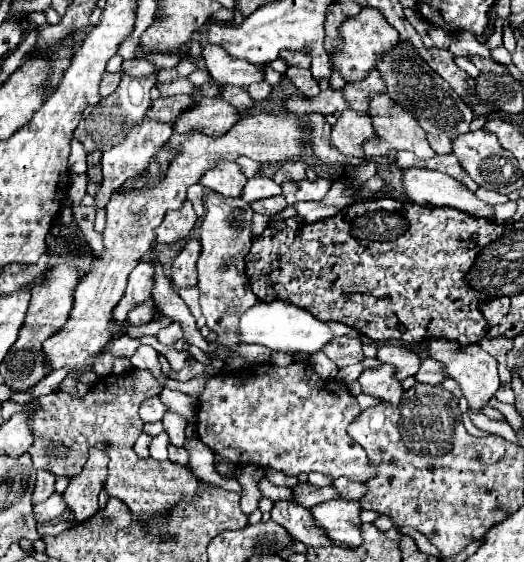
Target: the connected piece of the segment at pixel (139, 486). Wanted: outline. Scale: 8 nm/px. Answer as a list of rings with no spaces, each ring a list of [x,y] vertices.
[[[130,369],[122,375],[114,375],[114,383],[108,383],[108,377],[100,377],[96,385],[84,397],[68,397],[68,393],[52,393],[52,401],[32,407],[30,427],[34,429],[34,447],[36,451],[44,449],[46,457],[40,463],[40,469],[50,471],[56,477],[74,477],[84,469],[88,461],[88,449],[98,447],[110,457],[108,477],[104,491],[110,497],[124,501],[132,513],[138,517],[150,517],[152,513],[164,513],[174,503],[182,499],[194,499],[198,479],[192,475],[188,465],[172,461],[156,461],[152,457],[140,459],[132,445],[142,433],[142,421],[138,417],[138,407],[144,399],[160,395],[162,385],[150,371]]]

